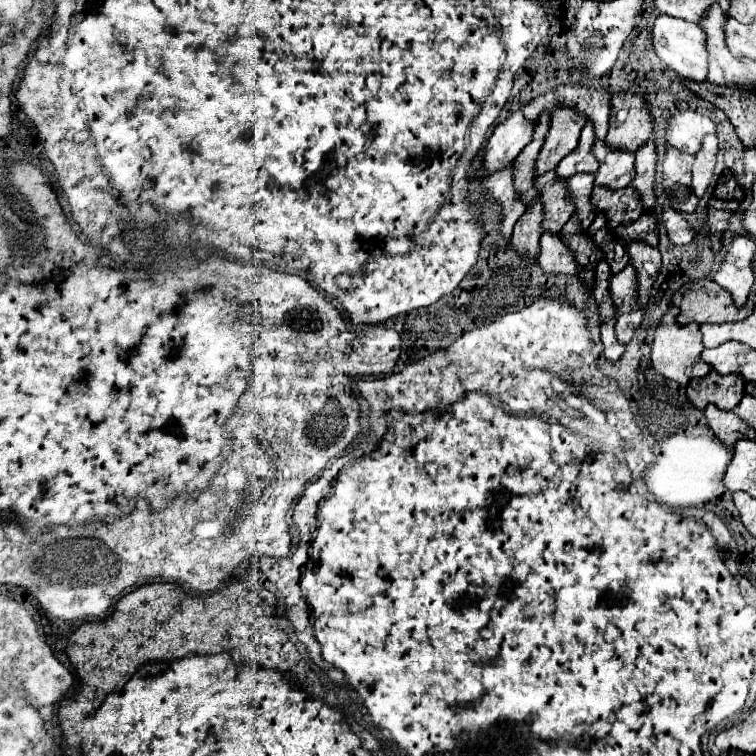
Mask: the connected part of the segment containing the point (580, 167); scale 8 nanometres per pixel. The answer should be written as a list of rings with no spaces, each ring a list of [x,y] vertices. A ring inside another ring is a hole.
[[[586,123],[584,131],[580,133],[578,147],[558,163],[558,167],[556,167],[558,179],[566,179],[566,177],[576,175],[576,173],[592,173],[592,171],[596,171],[598,161],[590,153],[592,147],[594,147],[594,131],[592,131],[592,125]]]

